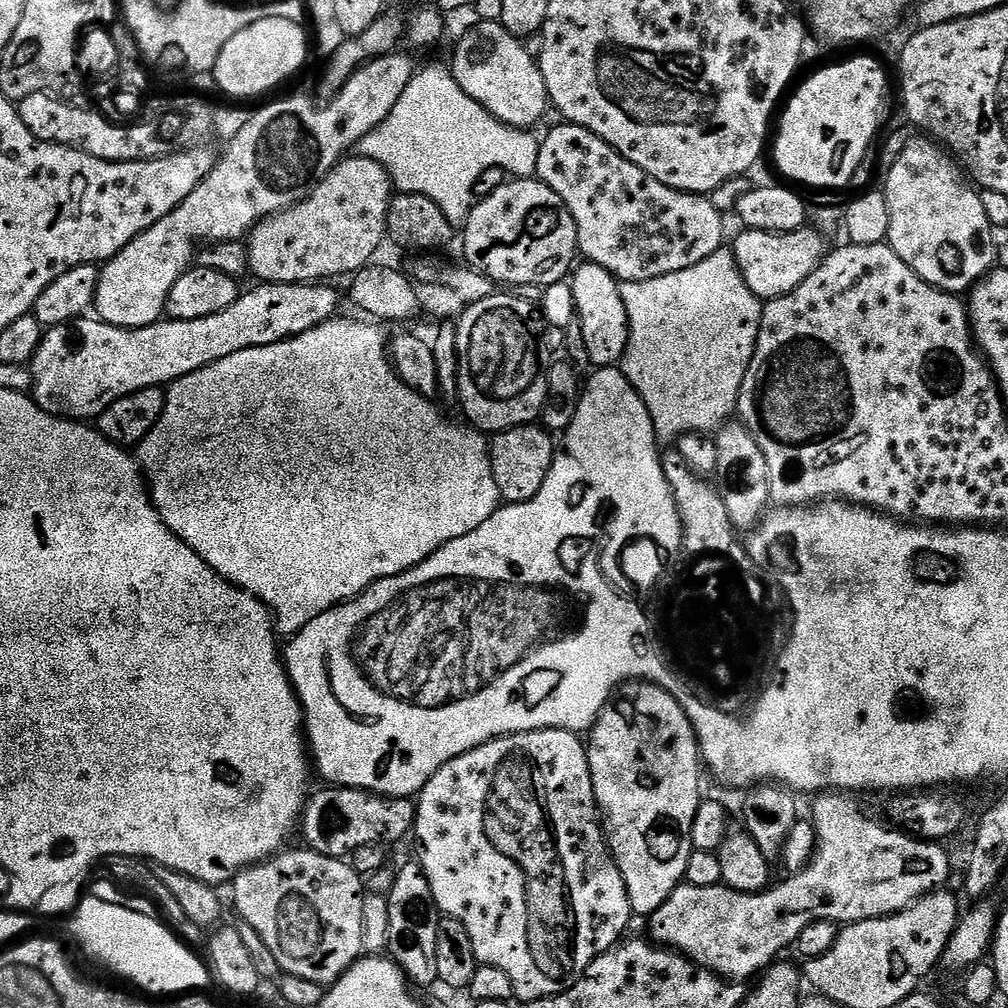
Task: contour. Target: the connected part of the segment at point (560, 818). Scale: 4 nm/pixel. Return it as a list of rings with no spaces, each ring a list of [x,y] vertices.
[[[543,728],[537,732],[516,732],[513,736],[499,736],[496,740],[486,742],[482,746],[478,746],[474,750],[470,750],[466,754],[462,754],[458,758],[454,758],[450,762],[446,762],[446,766],[442,766],[442,770],[438,770],[438,774],[434,774],[434,778],[430,778],[430,782],[426,782],[426,786],[418,794],[416,805],[416,827],[414,829],[414,837],[420,843],[420,857],[418,863],[420,868],[426,874],[426,882],[430,882],[430,894],[434,894],[434,902],[438,906],[438,910],[449,920],[457,920],[462,922],[462,926],[466,926],[466,934],[470,934],[470,942],[474,945],[474,954],[476,955],[477,965],[485,964],[486,966],[494,966],[498,970],[502,970],[510,978],[512,983],[512,995],[518,1001],[527,1002],[529,1000],[544,1000],[548,996],[557,996],[563,992],[567,992],[569,988],[573,988],[584,976],[584,971],[597,960],[603,952],[608,952],[621,943],[624,931],[628,928],[628,919],[633,919],[634,913],[628,895],[626,894],[626,882],[622,878],[622,874],[616,865],[616,857],[612,855],[612,849],[609,848],[607,839],[604,835],[601,817],[598,815],[596,806],[596,795],[594,794],[594,782],[590,774],[590,766],[588,765],[588,748],[586,747],[579,735],[575,732],[567,732],[561,728]]]

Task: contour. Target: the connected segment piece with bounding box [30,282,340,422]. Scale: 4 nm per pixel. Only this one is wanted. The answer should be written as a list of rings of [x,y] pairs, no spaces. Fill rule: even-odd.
[[[324,282],[307,284],[266,284],[255,285],[257,288],[241,291],[240,296],[229,308],[206,318],[193,320],[174,320],[161,318],[145,328],[119,328],[106,324],[99,318],[84,318],[76,326],[61,326],[45,331],[42,342],[34,354],[30,371],[32,373],[31,397],[43,412],[66,420],[77,422],[95,421],[118,398],[134,394],[138,390],[159,388],[174,383],[178,378],[190,375],[194,370],[202,370],[238,350],[270,346],[283,340],[306,334],[319,324],[325,324],[337,315],[340,308],[340,296]]]

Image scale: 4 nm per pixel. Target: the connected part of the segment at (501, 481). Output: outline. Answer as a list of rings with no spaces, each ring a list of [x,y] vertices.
[[[535,423],[497,432],[491,437],[490,451],[494,482],[498,482],[500,498],[504,504],[530,502],[530,498],[534,498],[534,494],[542,490],[542,482],[546,482],[558,451],[557,445],[552,445],[551,439],[553,440],[553,437]]]

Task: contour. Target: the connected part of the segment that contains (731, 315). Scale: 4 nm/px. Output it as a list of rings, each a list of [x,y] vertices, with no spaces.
[[[722,246],[714,254],[710,254],[710,258],[702,258],[702,262],[698,262],[694,266],[686,266],[686,270],[678,270],[674,274],[666,274],[662,278],[650,278],[646,282],[623,282],[620,284],[620,293],[622,294],[622,302],[626,302],[626,314],[630,326],[628,349],[624,351],[622,371],[625,378],[632,383],[634,390],[642,398],[642,402],[652,419],[652,425],[656,427],[657,437],[661,441],[672,440],[672,442],[676,442],[685,434],[715,433],[737,411],[740,403],[740,387],[746,378],[746,370],[754,358],[754,350],[758,342],[760,323],[764,313],[764,304],[754,294],[754,290],[750,290],[750,286],[746,286],[746,282],[742,278],[731,247]]]

